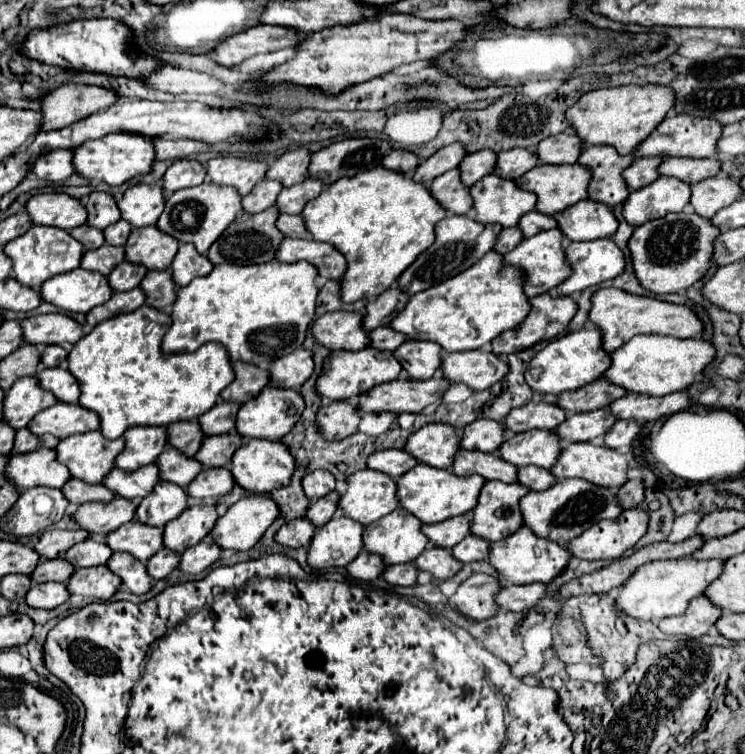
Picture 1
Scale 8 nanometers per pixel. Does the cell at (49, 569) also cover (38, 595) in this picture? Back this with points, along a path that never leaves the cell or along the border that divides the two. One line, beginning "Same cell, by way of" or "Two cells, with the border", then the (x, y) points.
Two cells, with the border (32, 582), (57, 582), (66, 584)

